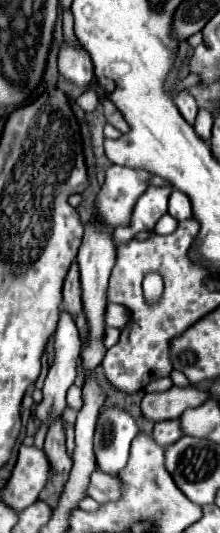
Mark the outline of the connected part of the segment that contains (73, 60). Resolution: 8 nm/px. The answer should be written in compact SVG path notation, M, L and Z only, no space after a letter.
M66 43L58 55L58 69L60 69L62 77L66 77L72 85L76 85L80 89L86 89L94 75L90 55L84 49L74 49Z

